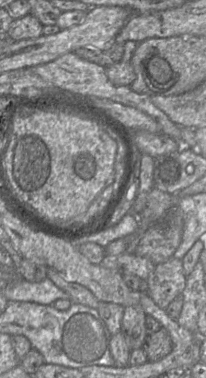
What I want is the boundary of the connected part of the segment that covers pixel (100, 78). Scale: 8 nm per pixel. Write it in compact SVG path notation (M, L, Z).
M69 52L66 54L63 54L59 56L57 59L48 62L46 64L41 64L37 66L33 66L30 68L25 68L25 69L31 69L35 74L39 75L43 80L46 82L50 83L55 89L60 89L64 92L67 92L72 95L76 96L86 96L86 97L96 97L96 98L103 98L103 99L108 99L112 100L114 102L118 102L121 104L124 104L126 106L130 106L133 108L136 108L147 115L151 116L154 118L158 124L160 125L161 131L163 134L170 136L176 140L180 140L180 135L181 135L181 127L175 124L170 120L170 118L162 111L160 110L157 106L154 105L154 103L151 101L151 96L147 94L140 94L132 90L130 86L117 86L114 85L108 78L107 73L106 73L106 68L103 66L100 66L96 63L84 60L80 58L75 52Z

